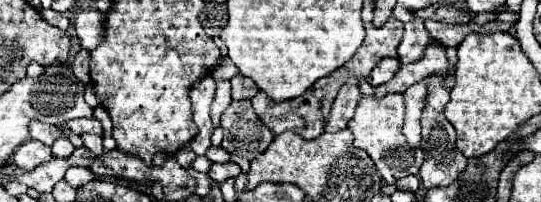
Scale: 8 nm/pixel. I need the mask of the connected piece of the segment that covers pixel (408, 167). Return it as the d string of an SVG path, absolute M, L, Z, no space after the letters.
M387 95L387 99L371 99L361 97L359 105L355 109L353 119L347 123L347 127L353 133L353 145L367 151L367 155L373 159L377 171L381 177L395 185L397 179L407 175L419 175L419 167L423 165L423 151L421 147L411 147L403 135L403 97L401 95Z

